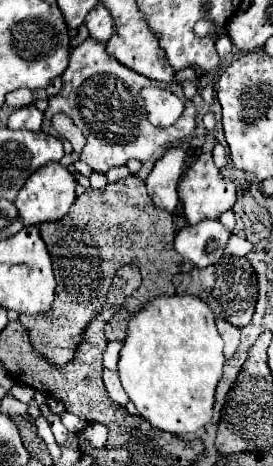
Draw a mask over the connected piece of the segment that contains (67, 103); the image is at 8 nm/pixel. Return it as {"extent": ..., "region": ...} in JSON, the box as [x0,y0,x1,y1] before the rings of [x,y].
{"extent":[41,38,195,174],"region":[[[87,38],[83,44],[79,44],[69,52],[69,66],[61,78],[63,88],[59,94],[49,96],[49,108],[43,112],[41,130],[47,134],[55,132],[51,126],[51,118],[57,112],[65,112],[67,116],[71,116],[75,126],[87,138],[87,144],[83,146],[79,160],[85,162],[93,172],[105,174],[109,168],[123,166],[131,158],[147,162],[157,150],[175,146],[179,140],[187,138],[195,130],[195,106],[191,100],[183,98],[181,84],[173,82],[167,84],[165,90],[171,90],[177,98],[181,98],[185,110],[173,126],[169,128],[153,126],[147,118],[141,90],[145,86],[159,86],[159,84],[119,64],[105,52],[105,44],[97,44],[93,42],[93,38]]]}

